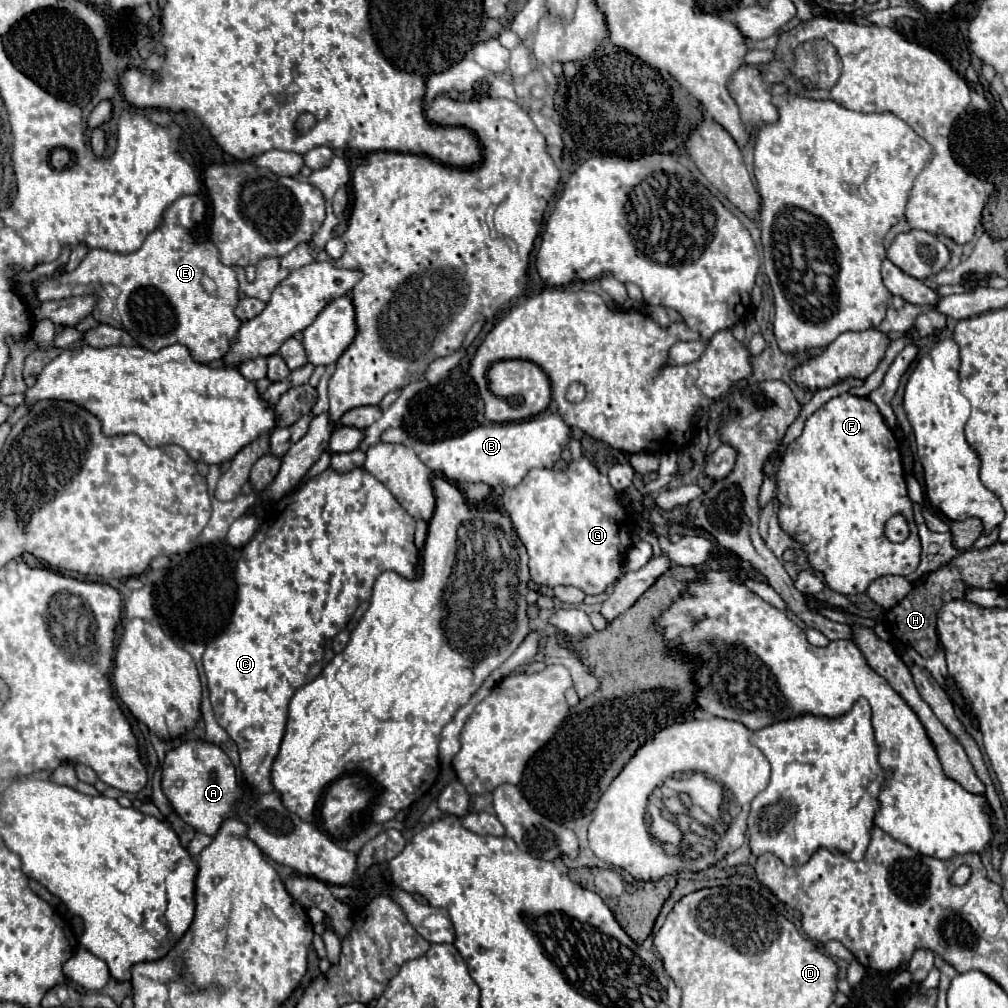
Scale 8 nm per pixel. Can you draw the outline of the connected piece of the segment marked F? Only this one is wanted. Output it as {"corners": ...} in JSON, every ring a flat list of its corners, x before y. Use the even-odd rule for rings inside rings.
{"corners":[[840,394,822,404,804,424,800,438,788,444,776,474,776,498,780,502,780,528,792,536,808,554,808,564,814,572,824,574,828,588,840,594,862,594,880,576,912,574,920,564,920,538,914,524,912,500,908,498,906,478,898,442,886,426,878,406,868,398],[892,514,904,514,910,524,910,538,894,544,884,536,884,524]]}

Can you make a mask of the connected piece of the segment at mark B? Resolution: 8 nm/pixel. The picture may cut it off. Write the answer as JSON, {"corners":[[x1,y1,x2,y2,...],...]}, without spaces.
{"corners":[[558,414,534,416,522,422,478,426,466,434,442,442,416,442,414,452,434,472,456,486,484,482,490,486,512,488,522,482,532,468,552,468,562,448,570,440,570,428]]}

